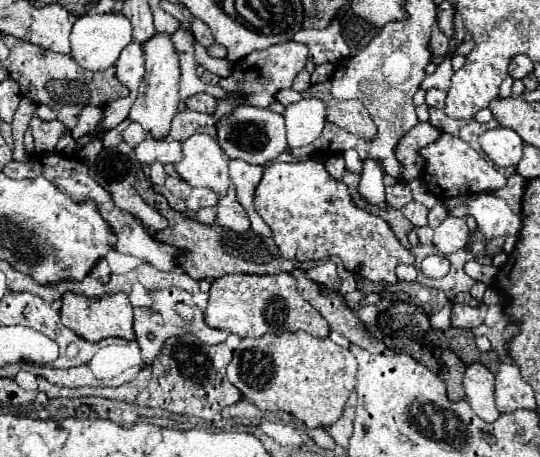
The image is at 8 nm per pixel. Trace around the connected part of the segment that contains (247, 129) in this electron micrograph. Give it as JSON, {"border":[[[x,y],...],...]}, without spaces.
{"border":[[[240,106],[232,112],[232,116],[222,118],[216,124],[216,128],[218,128],[218,144],[228,154],[228,158],[240,158],[248,164],[258,164],[258,166],[270,164],[288,148],[284,116],[272,110]]]}

